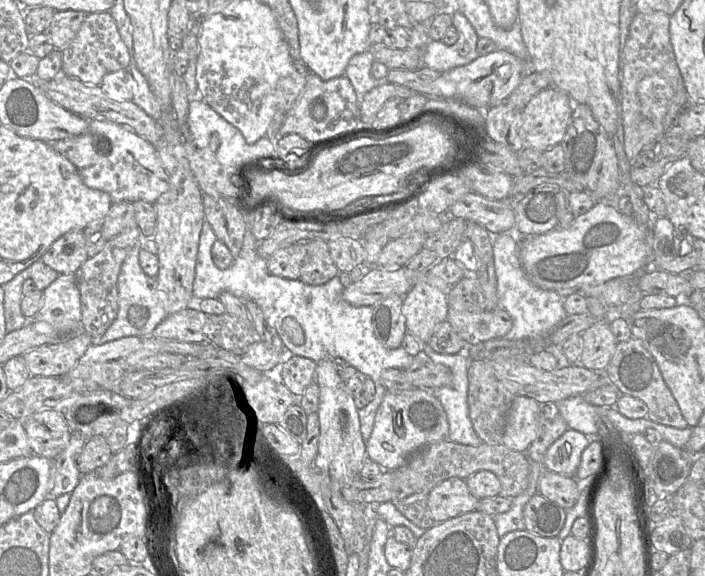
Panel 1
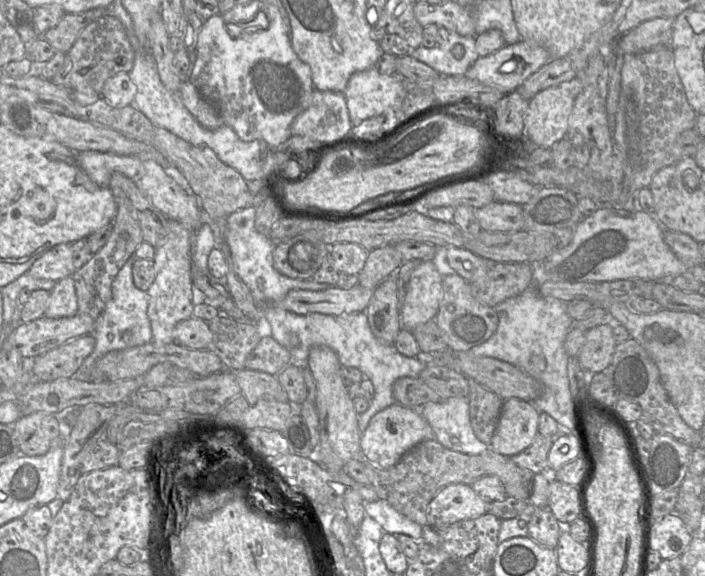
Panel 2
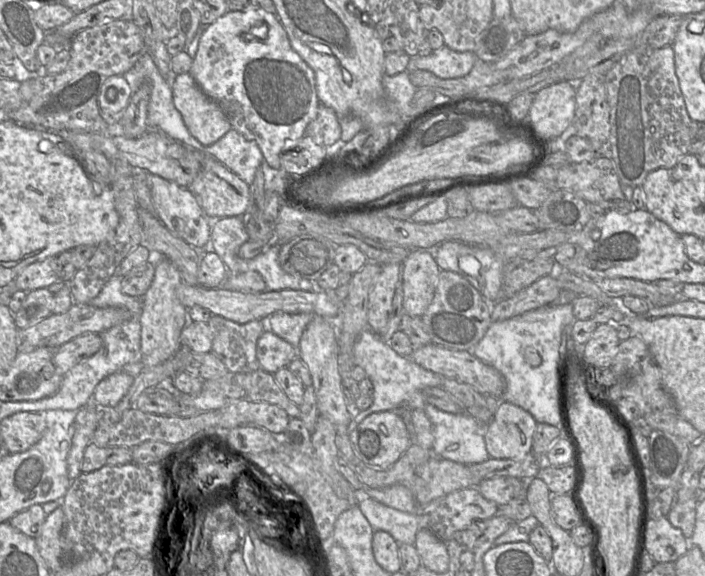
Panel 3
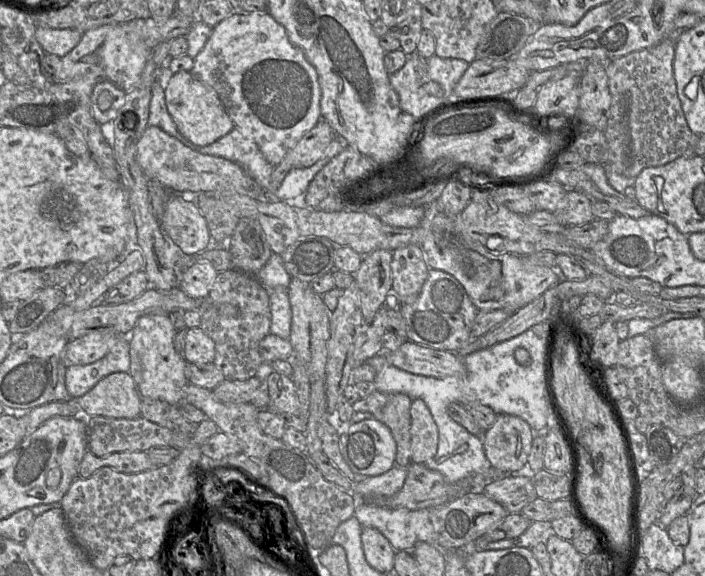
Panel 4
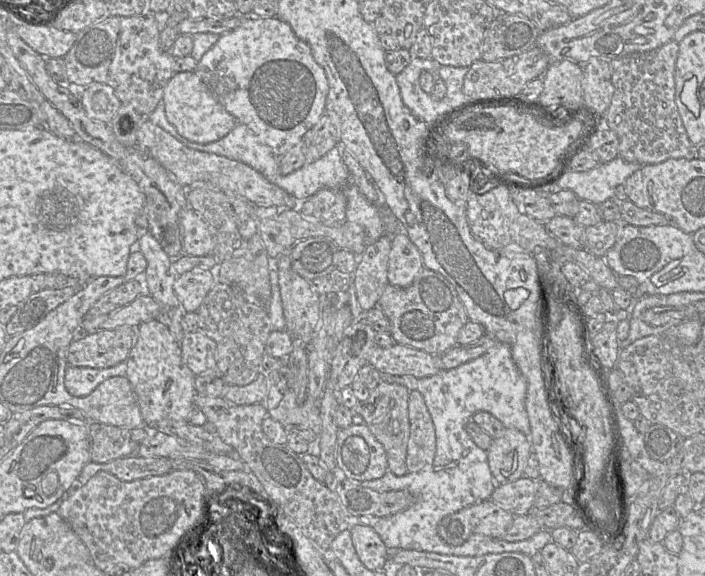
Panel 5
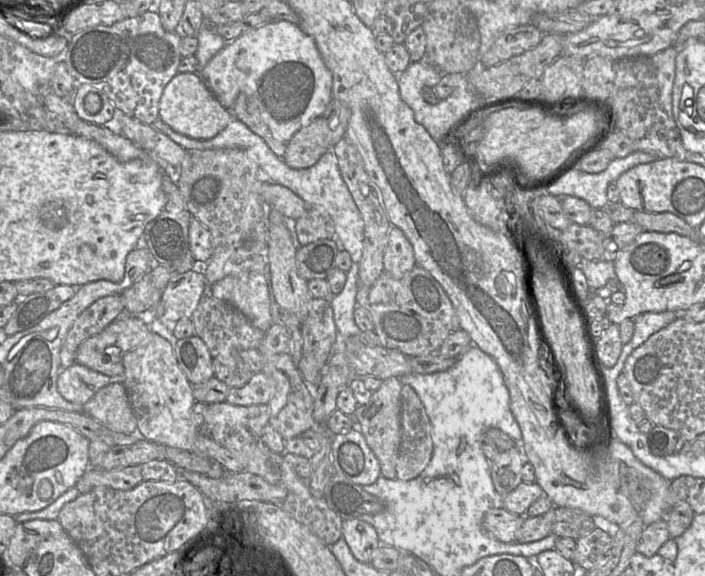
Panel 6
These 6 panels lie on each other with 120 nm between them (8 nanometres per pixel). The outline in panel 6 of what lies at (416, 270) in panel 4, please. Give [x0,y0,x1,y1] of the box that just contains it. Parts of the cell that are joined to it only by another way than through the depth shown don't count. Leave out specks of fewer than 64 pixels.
[383,226,416,279]

